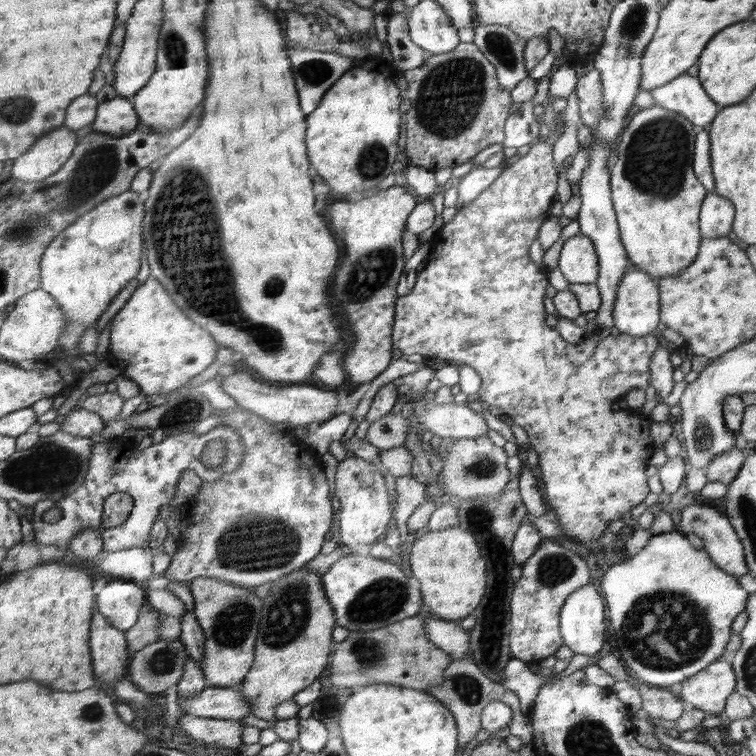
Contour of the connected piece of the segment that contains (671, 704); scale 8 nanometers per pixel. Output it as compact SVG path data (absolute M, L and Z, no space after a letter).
M640 683L637 686L642 698L641 709L645 710L652 720L676 720L687 709L686 703L668 688L654 687L644 683Z

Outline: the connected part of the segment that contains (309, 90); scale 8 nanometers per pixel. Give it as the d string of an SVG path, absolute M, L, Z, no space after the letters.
M290 48L290 60L300 95L300 108L304 108L306 114L316 108L324 93L344 72L362 63L356 58L342 57L332 52L294 48Z

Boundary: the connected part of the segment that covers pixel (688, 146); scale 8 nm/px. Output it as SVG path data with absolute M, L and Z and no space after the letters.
M652 105L636 112L626 130L621 132L616 164L611 168L613 207L620 225L621 241L628 253L630 265L661 278L679 275L693 264L700 250L701 226L698 226L700 204L706 189L693 171L694 141L697 135L692 122L682 113Z

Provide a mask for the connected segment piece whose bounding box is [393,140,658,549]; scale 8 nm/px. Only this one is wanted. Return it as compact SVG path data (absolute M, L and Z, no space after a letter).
M545 140L529 147L529 151L519 158L509 161L508 165L500 173L500 176L484 190L472 203L464 208L457 210L453 215L452 221L444 223L444 226L437 232L431 254L426 258L427 262L423 271L417 274L414 288L407 294L398 299L397 318L393 332L393 343L404 355L416 355L421 358L432 359L441 358L449 364L463 362L476 370L481 378L481 387L477 392L477 400L486 403L487 406L495 406L504 411L515 424L527 433L528 443L534 448L538 455L538 466L542 473L544 483L543 505L550 512L555 514L564 536L576 541L576 543L590 549L592 544L600 540L604 530L608 528L610 520L620 519L622 514L630 512L634 506L638 506L646 496L648 496L648 486L646 486L646 462L655 451L656 445L650 438L650 421L642 422L634 414L612 414L612 402L618 396L625 396L631 390L646 390L652 379L650 370L651 359L658 348L656 334L648 336L630 336L620 333L618 336L612 335L605 339L594 340L586 338L581 343L571 343L561 333L552 330L544 322L544 296L546 296L546 274L544 270L538 270L536 263L528 258L528 248L530 244L538 238L538 230L550 216L550 196L556 192L556 164L553 161L553 143Z

